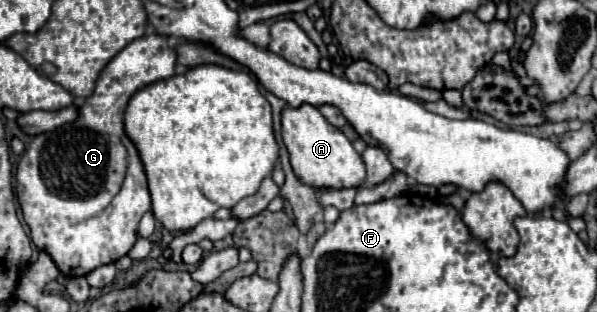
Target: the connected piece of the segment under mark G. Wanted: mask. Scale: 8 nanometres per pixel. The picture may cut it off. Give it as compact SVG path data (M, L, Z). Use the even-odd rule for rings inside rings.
M148 34L136 38L102 70L96 90L86 98L76 122L38 134L26 146L16 172L18 202L32 242L44 252L48 250L62 274L86 276L102 264L120 260L134 246L138 222L150 210L150 194L137 149L128 137L122 144L124 110L134 92L170 78L174 72L176 50L168 46L166 36ZM108 204L110 208L106 208Z

